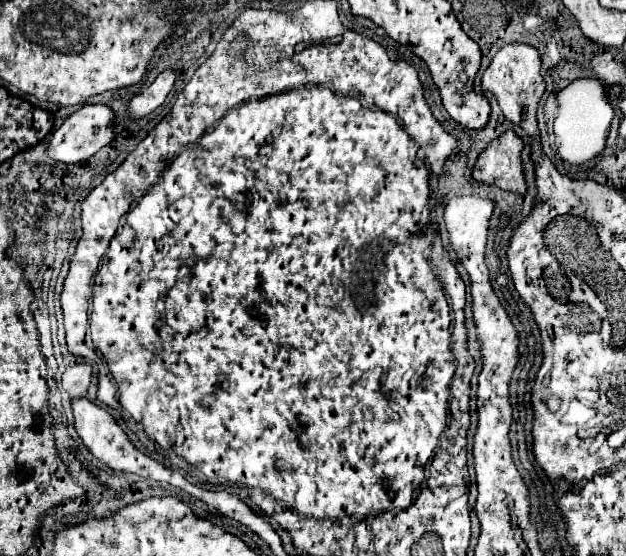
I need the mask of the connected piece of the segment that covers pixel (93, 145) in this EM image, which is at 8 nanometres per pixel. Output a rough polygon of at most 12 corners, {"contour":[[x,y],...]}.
{"contour":[[83,105],[53,133],[49,157],[79,163],[115,137],[107,105]]}

